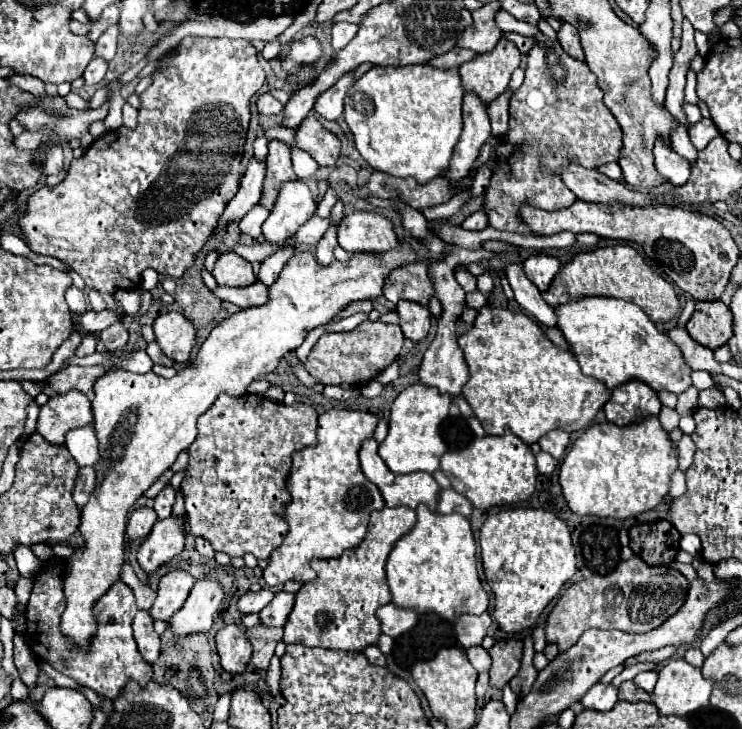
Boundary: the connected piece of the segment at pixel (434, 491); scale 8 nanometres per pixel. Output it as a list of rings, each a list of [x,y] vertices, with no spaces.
[[[367,438],[359,450],[359,462],[361,462],[361,470],[363,474],[375,484],[379,486],[387,506],[399,506],[399,504],[405,504],[409,508],[417,508],[419,504],[427,504],[431,510],[435,510],[437,506],[437,494],[439,494],[439,484],[435,482],[435,478],[431,474],[426,472],[413,472],[411,474],[405,474],[405,476],[399,476],[394,474],[385,466],[385,462],[381,462],[379,454],[377,454],[377,440],[375,438]]]

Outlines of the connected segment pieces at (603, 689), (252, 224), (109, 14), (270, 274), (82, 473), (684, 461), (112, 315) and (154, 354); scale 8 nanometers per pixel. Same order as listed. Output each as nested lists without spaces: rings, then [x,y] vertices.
[[[595,684],[589,688],[589,692],[581,698],[581,704],[591,710],[611,710],[617,702],[617,688],[611,684]]]
[[[255,206],[255,208],[251,208],[249,214],[239,222],[241,232],[247,234],[247,236],[251,236],[253,240],[259,238],[259,236],[261,236],[261,226],[263,226],[263,222],[267,220],[267,216],[269,216],[269,212],[267,212],[265,206]]]
[[[113,4],[113,6],[107,6],[107,10],[103,10],[103,14],[101,14],[101,18],[95,22],[95,24],[91,24],[91,28],[89,28],[89,40],[97,40],[99,38],[99,34],[103,34],[109,26],[113,26],[113,24],[117,24],[119,22],[119,6],[117,4]]]
[[[285,248],[281,252],[275,252],[273,256],[265,258],[261,268],[259,268],[259,274],[257,274],[257,280],[271,286],[275,280],[277,280],[277,274],[281,272],[281,268],[285,266],[285,262],[293,256],[293,248]]]
[[[87,466],[79,469],[79,476],[73,490],[73,500],[82,507],[89,500],[91,492],[95,488],[96,473],[93,467]]]
[[[685,434],[685,436],[679,440],[677,448],[679,448],[679,468],[681,468],[681,470],[687,470],[689,464],[693,462],[693,452],[695,452],[695,444],[693,444],[691,436]]]
[[[103,310],[103,312],[83,312],[83,314],[77,314],[75,318],[79,320],[79,326],[85,330],[85,332],[101,332],[105,330],[107,326],[111,326],[113,320],[119,320],[123,314],[123,310],[117,310],[117,312],[109,312],[109,310]]]
[[[149,342],[147,344],[147,354],[149,354],[149,358],[153,360],[153,364],[161,364],[161,366],[173,366],[173,362],[161,352],[161,348],[157,346],[157,342]]]

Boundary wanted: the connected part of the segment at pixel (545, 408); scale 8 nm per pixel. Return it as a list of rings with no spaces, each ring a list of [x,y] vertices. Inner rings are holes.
[[[483,306],[471,330],[459,336],[457,342],[469,366],[469,380],[463,386],[463,396],[473,408],[473,414],[477,416],[477,420],[481,422],[487,434],[501,436],[509,430],[515,436],[519,436],[523,442],[533,444],[553,428],[561,428],[565,432],[585,430],[593,422],[597,410],[609,398],[609,390],[597,378],[585,376],[575,356],[569,350],[559,350],[541,332],[537,322],[523,312]]]

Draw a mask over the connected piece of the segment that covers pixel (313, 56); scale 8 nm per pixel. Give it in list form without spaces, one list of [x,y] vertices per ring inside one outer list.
[[[305,36],[301,40],[295,40],[291,46],[291,52],[289,52],[289,58],[283,64],[283,70],[289,72],[289,70],[293,70],[295,64],[313,64],[321,58],[321,54],[323,54],[323,48],[321,48],[319,38]]]

